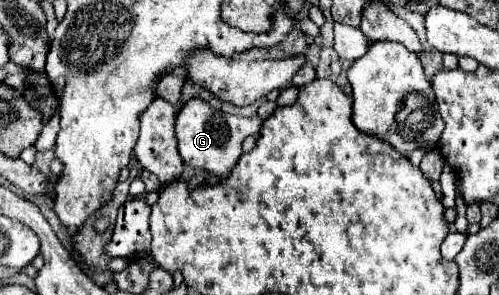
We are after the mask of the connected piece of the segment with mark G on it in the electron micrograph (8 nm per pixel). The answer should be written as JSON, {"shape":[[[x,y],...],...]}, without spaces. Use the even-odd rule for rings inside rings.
{"shape":[[[191,99],[185,103],[185,107],[177,113],[175,119],[175,133],[177,133],[177,147],[185,161],[185,165],[193,165],[197,169],[207,171],[209,175],[215,175],[219,179],[225,179],[231,175],[233,167],[237,165],[239,157],[243,155],[241,143],[249,135],[257,135],[261,129],[261,118],[258,115],[253,117],[237,117],[227,115],[217,109],[211,109],[201,99]]]}

